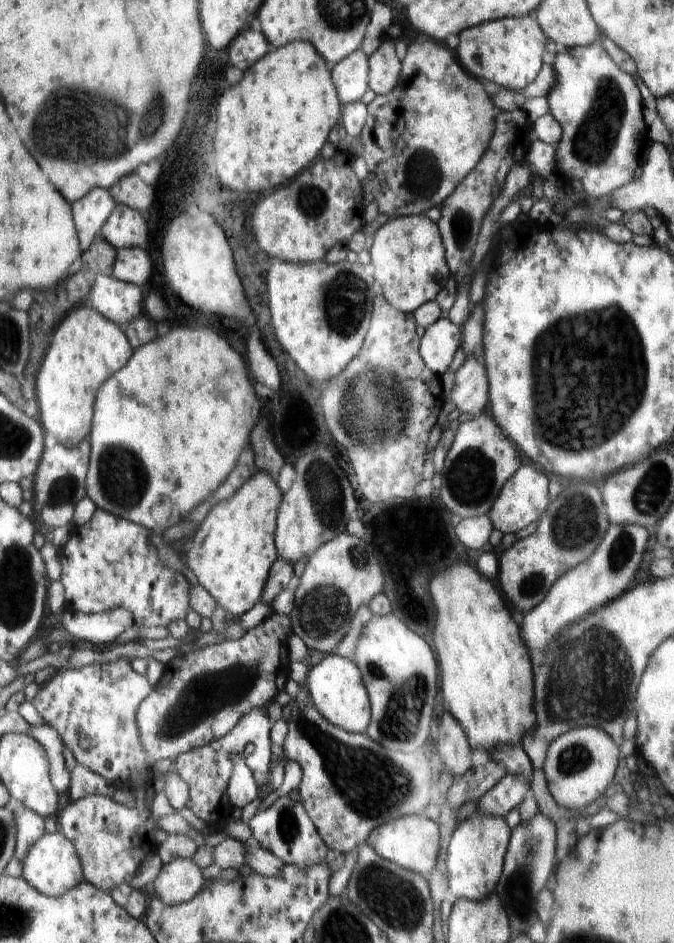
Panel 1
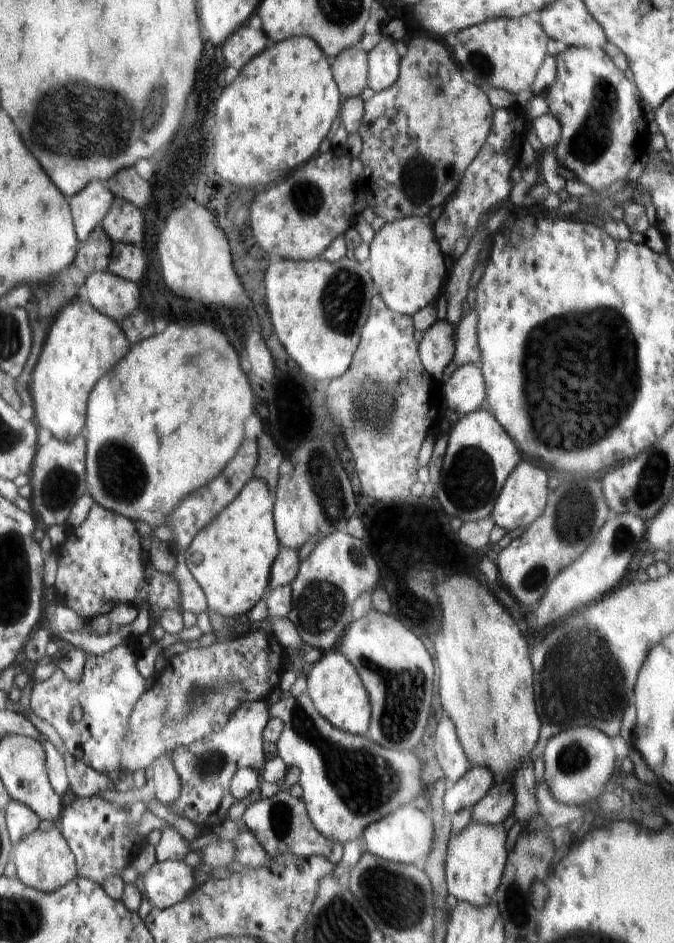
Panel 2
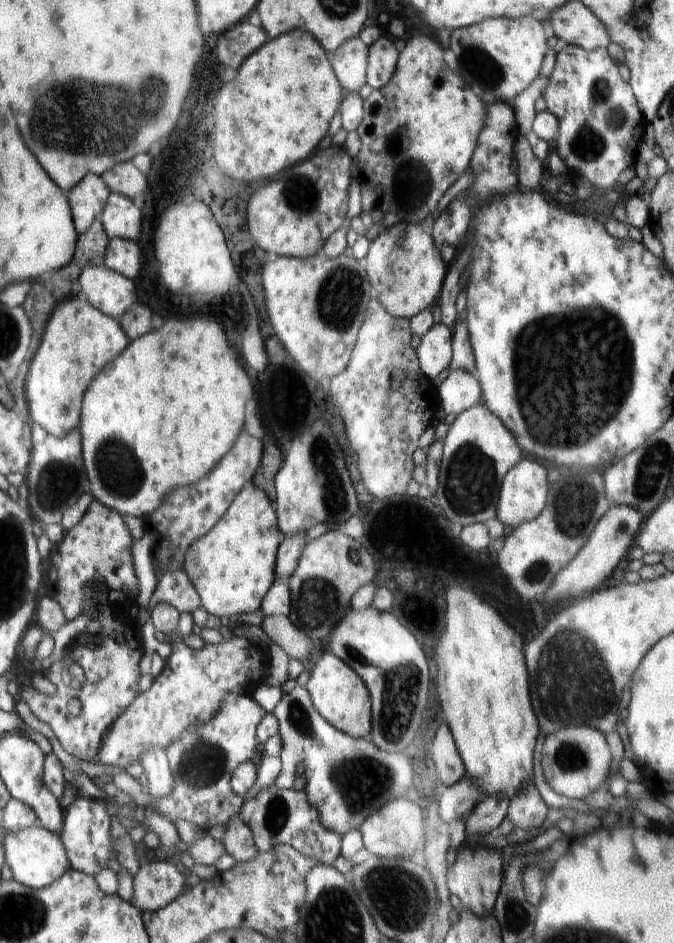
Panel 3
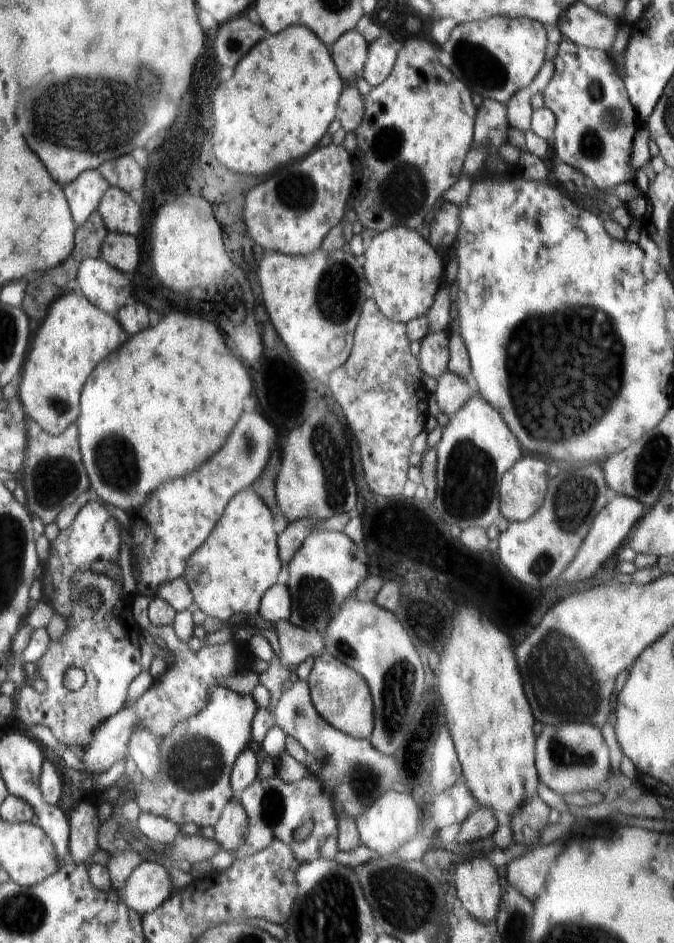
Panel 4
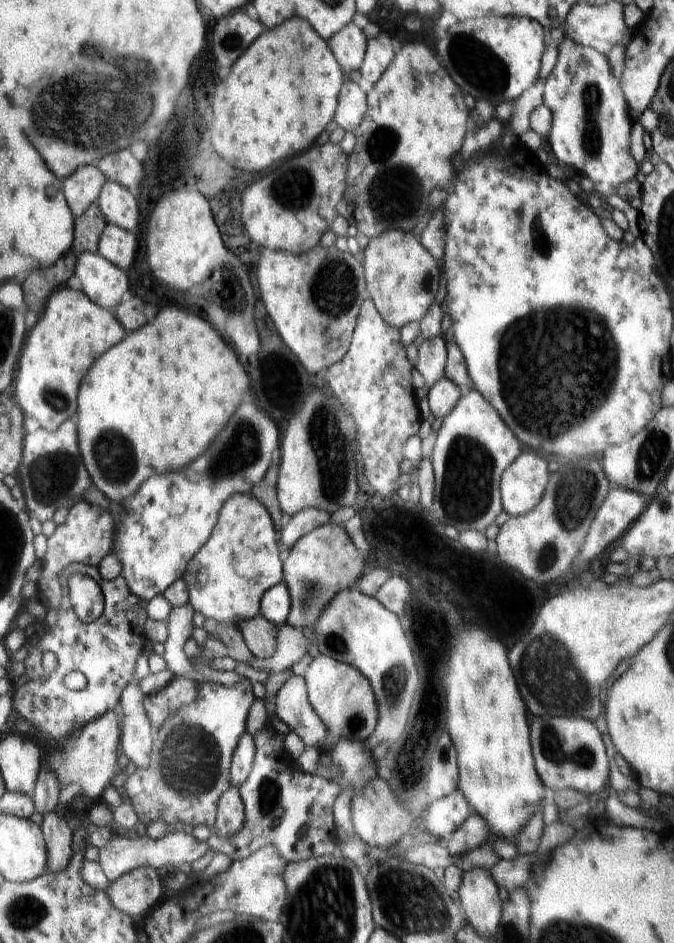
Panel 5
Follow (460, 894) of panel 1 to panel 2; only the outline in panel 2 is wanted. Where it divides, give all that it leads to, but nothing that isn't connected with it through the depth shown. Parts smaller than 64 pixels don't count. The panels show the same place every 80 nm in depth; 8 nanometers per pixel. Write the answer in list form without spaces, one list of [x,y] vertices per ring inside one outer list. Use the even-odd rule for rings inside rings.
[[[471,822],[460,834],[452,836],[445,864],[447,894],[452,894],[456,900],[472,904],[476,908],[484,908],[490,904],[495,898],[507,863],[506,835],[502,824]]]

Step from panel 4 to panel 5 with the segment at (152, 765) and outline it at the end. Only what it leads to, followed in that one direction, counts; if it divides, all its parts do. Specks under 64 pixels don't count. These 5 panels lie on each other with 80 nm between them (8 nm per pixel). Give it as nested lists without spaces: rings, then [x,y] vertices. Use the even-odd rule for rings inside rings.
[[[138,680],[128,684],[121,696],[118,710],[125,718],[123,719],[123,736],[120,747],[134,766],[146,768],[154,734],[143,707],[145,694],[137,682]]]

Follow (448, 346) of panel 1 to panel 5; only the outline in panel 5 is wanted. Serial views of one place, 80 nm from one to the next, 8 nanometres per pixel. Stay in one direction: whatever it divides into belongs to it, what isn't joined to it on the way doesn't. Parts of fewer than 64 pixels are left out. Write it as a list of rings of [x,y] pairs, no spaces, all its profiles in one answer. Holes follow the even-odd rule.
[[[443,335],[430,337],[418,342],[416,368],[424,377],[428,386],[445,376],[447,363],[447,343]]]

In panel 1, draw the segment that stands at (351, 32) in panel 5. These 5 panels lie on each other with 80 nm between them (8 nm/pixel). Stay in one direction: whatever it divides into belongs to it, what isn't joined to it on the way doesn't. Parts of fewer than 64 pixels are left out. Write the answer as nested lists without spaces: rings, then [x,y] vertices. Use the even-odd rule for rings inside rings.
[[[361,49],[344,57],[340,64],[334,66],[332,82],[342,106],[360,101],[369,90],[369,60]]]

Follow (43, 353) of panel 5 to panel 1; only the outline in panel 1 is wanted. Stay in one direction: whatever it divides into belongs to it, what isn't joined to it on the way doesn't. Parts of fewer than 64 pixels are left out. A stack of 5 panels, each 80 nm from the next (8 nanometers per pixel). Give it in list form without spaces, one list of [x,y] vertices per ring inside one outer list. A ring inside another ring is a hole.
[[[87,304],[68,310],[67,316],[54,330],[42,370],[34,378],[38,418],[43,427],[69,449],[78,447],[91,434],[96,390],[110,378],[110,374],[118,372],[130,360],[132,348],[126,337],[122,338],[115,321],[108,320]]]

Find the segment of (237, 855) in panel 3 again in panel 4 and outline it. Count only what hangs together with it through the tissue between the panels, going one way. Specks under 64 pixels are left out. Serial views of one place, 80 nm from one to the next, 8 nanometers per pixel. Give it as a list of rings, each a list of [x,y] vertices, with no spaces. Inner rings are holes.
[[[234,797],[228,800],[223,815],[214,824],[214,840],[222,850],[234,852],[242,846],[244,836],[248,832],[248,820],[244,808],[238,799]]]

